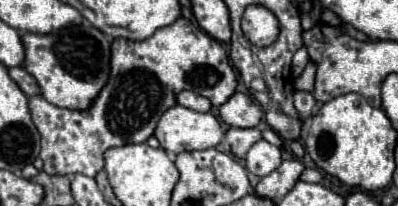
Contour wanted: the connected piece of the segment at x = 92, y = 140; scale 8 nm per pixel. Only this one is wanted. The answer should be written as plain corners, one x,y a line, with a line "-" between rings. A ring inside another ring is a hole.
179,16
173,24
159,28
153,36
141,42
115,38
111,44
109,80
101,88
101,92
97,94
89,110
79,112
79,110
59,108
47,102
41,94
29,96
29,112
31,112
33,124
37,126
41,134
41,160
45,164
43,170
47,170
47,174
61,174
61,176
67,176
67,174
95,176
97,172
103,170
103,152
113,146
145,142
153,134
161,114
169,110
171,106
175,106
175,98
181,90
191,90
195,94
209,98
213,106
221,106
225,100
233,96
235,88
237,88
237,78
223,46
215,38
211,38
207,32
203,32
195,22
183,16

